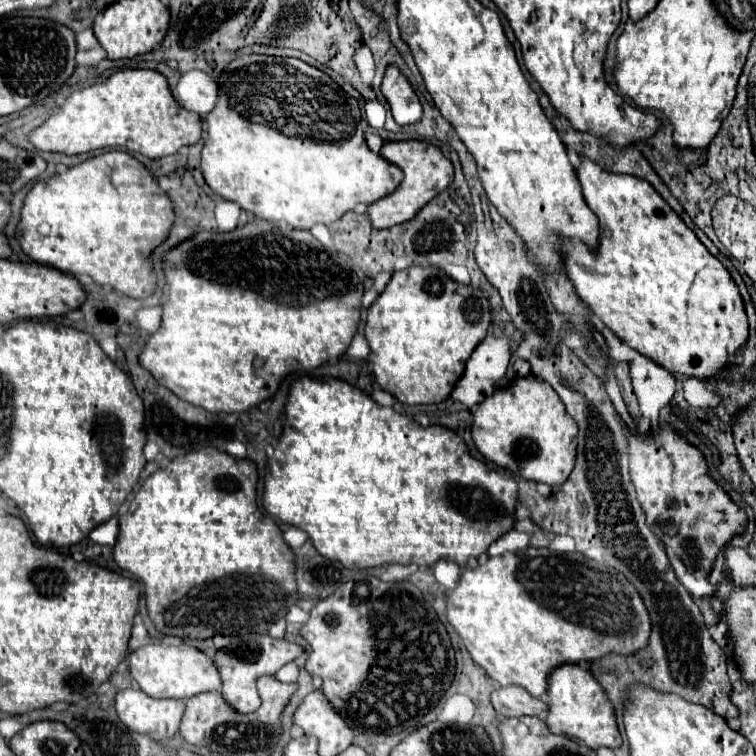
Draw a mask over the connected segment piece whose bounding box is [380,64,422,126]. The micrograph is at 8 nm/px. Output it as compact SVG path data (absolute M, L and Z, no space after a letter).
M390 64L386 68L380 90L382 90L386 102L390 104L394 120L400 126L410 126L422 118L422 104L420 104L418 96L414 94L406 76L394 64Z

